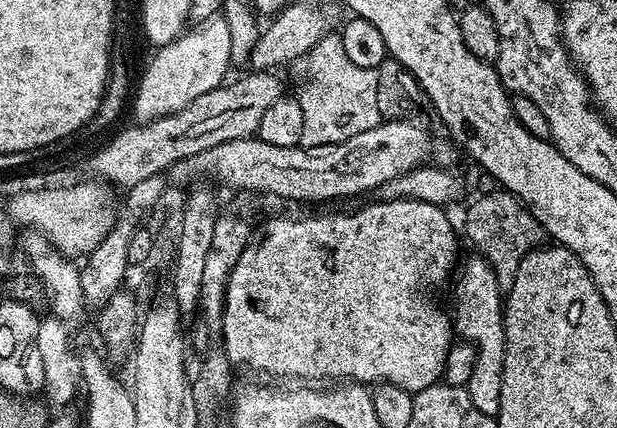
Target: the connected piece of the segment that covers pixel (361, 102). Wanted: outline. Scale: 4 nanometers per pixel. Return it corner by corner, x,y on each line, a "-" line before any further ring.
338,39
319,41
299,62
304,86
298,92
302,107
302,139
300,145
329,145
350,139
380,124
378,111
378,79
375,69
357,67
346,59
346,51

